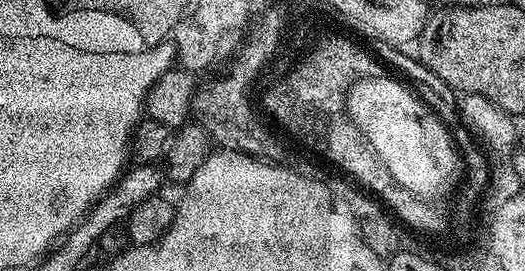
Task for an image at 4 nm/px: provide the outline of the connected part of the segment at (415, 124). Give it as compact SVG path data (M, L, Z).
M390 75L378 78L364 77L355 80L351 85L349 93L346 94L345 111L355 127L366 137L367 143L377 145L378 153L385 157L387 165L393 169L392 176L398 177L399 181L405 182L413 190L419 190L422 193L444 187L448 181L447 176L454 169L454 153L451 152L454 145L452 134L450 135L446 130L449 128L433 109L419 102L413 89Z

